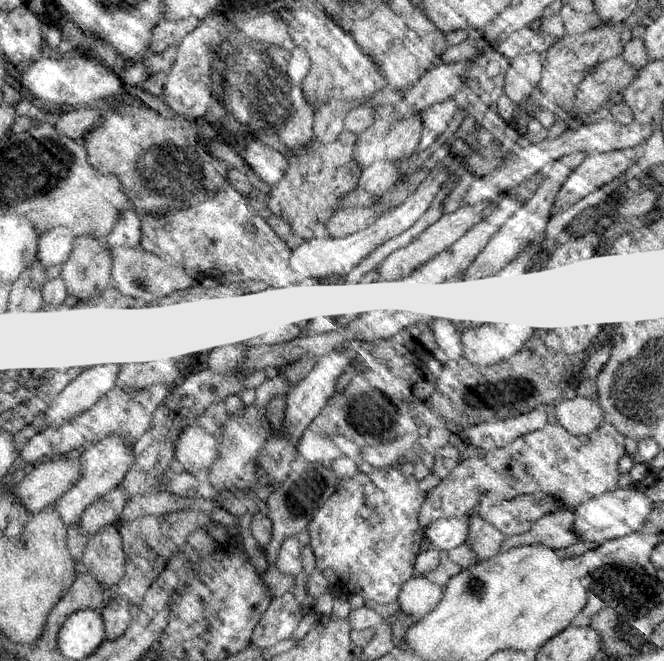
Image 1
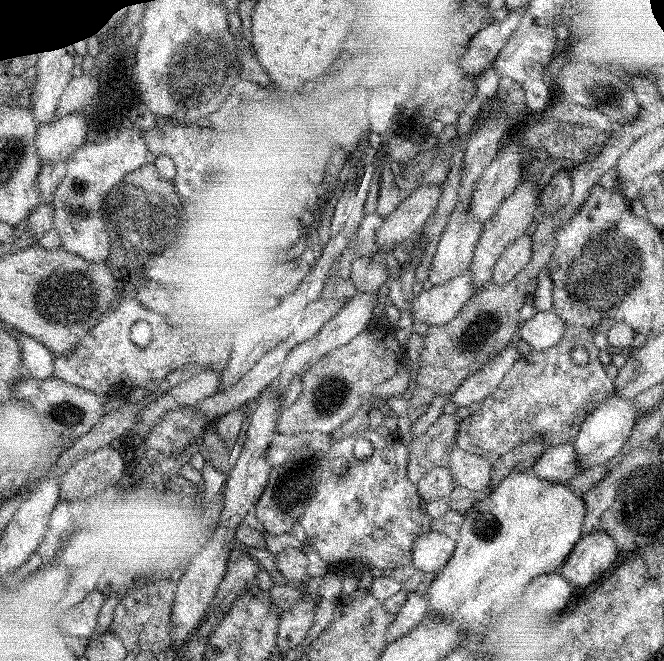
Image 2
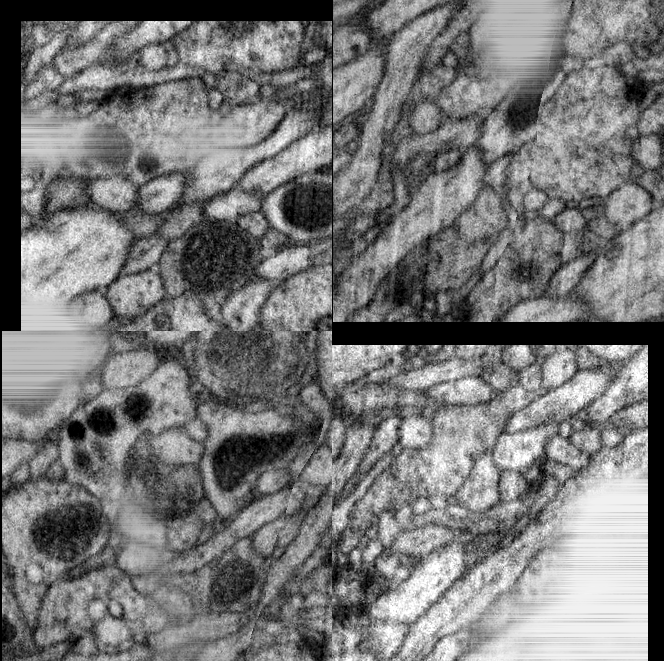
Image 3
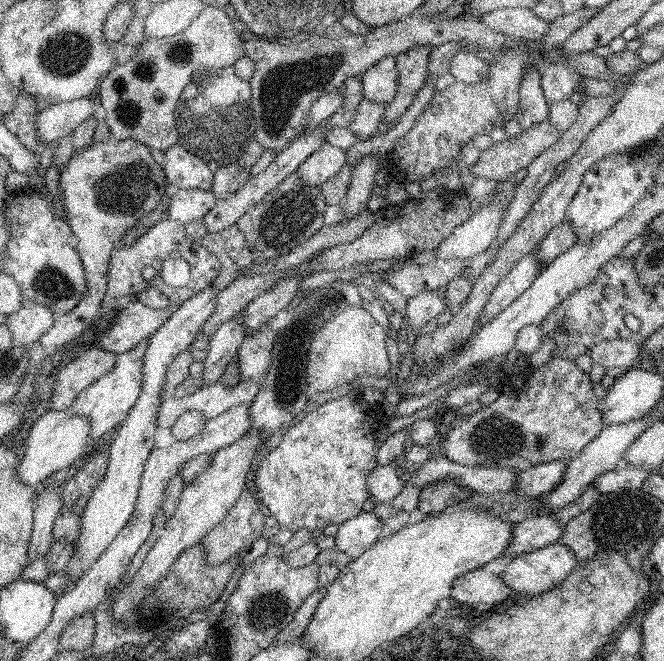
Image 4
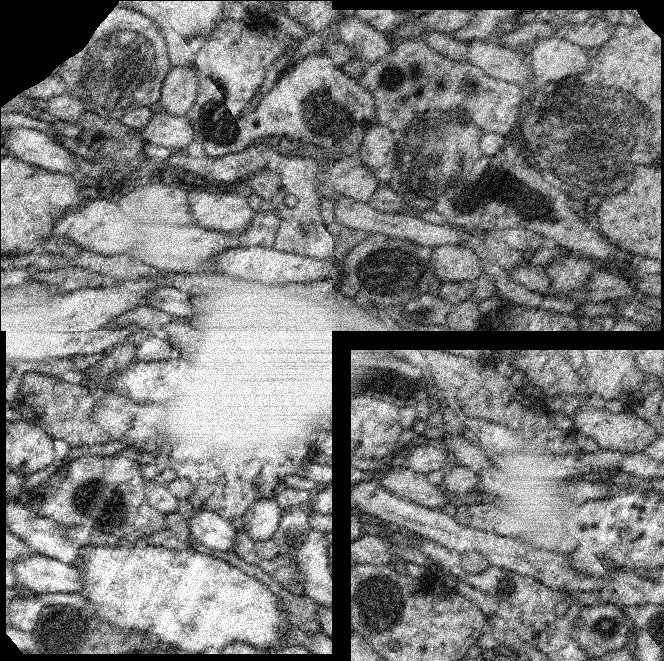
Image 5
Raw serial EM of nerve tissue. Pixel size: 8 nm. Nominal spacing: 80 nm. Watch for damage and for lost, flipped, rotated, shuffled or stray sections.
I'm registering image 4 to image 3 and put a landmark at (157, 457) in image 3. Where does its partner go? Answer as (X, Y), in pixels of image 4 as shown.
(206, 101)

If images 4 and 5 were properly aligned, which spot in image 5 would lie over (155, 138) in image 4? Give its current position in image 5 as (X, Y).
(385, 114)

